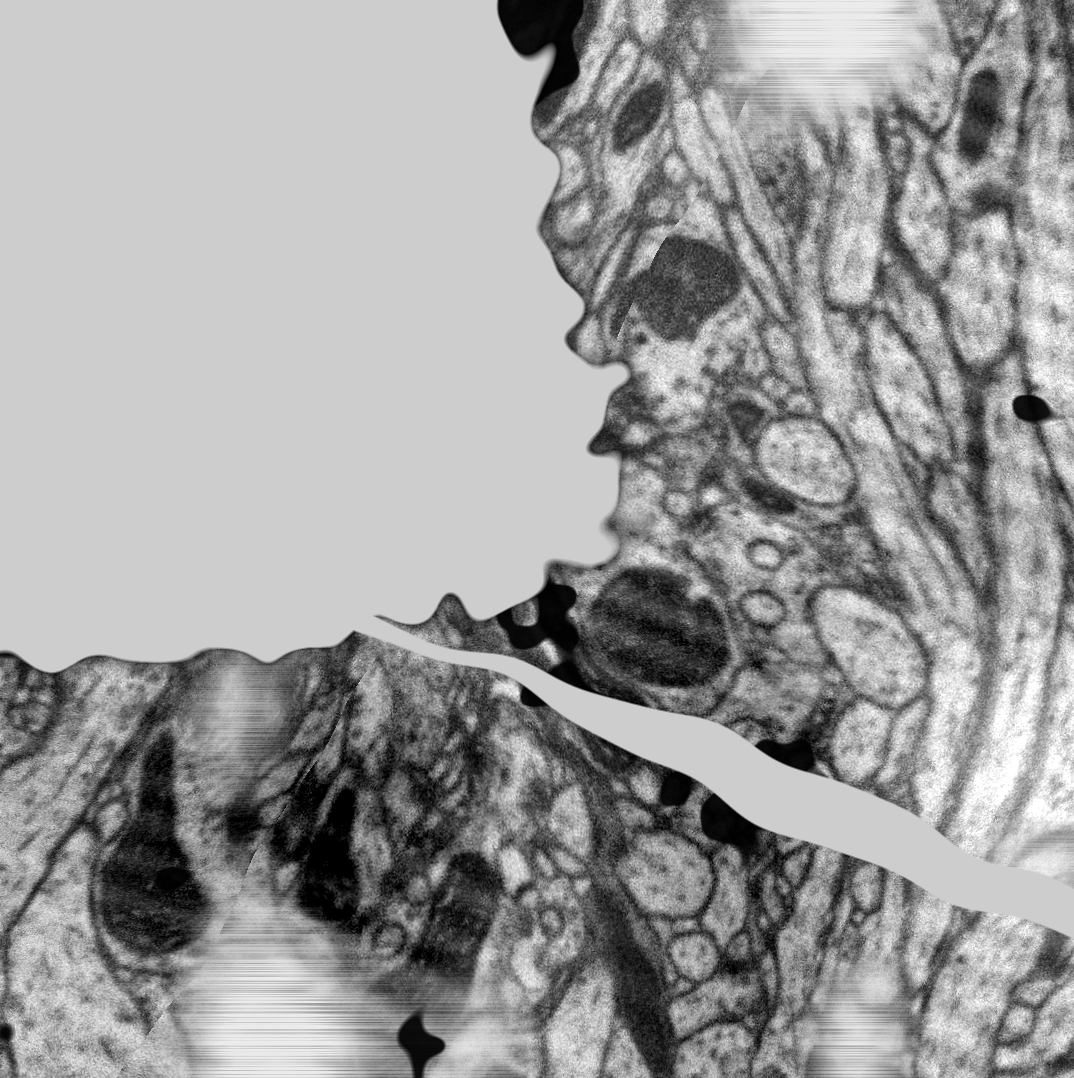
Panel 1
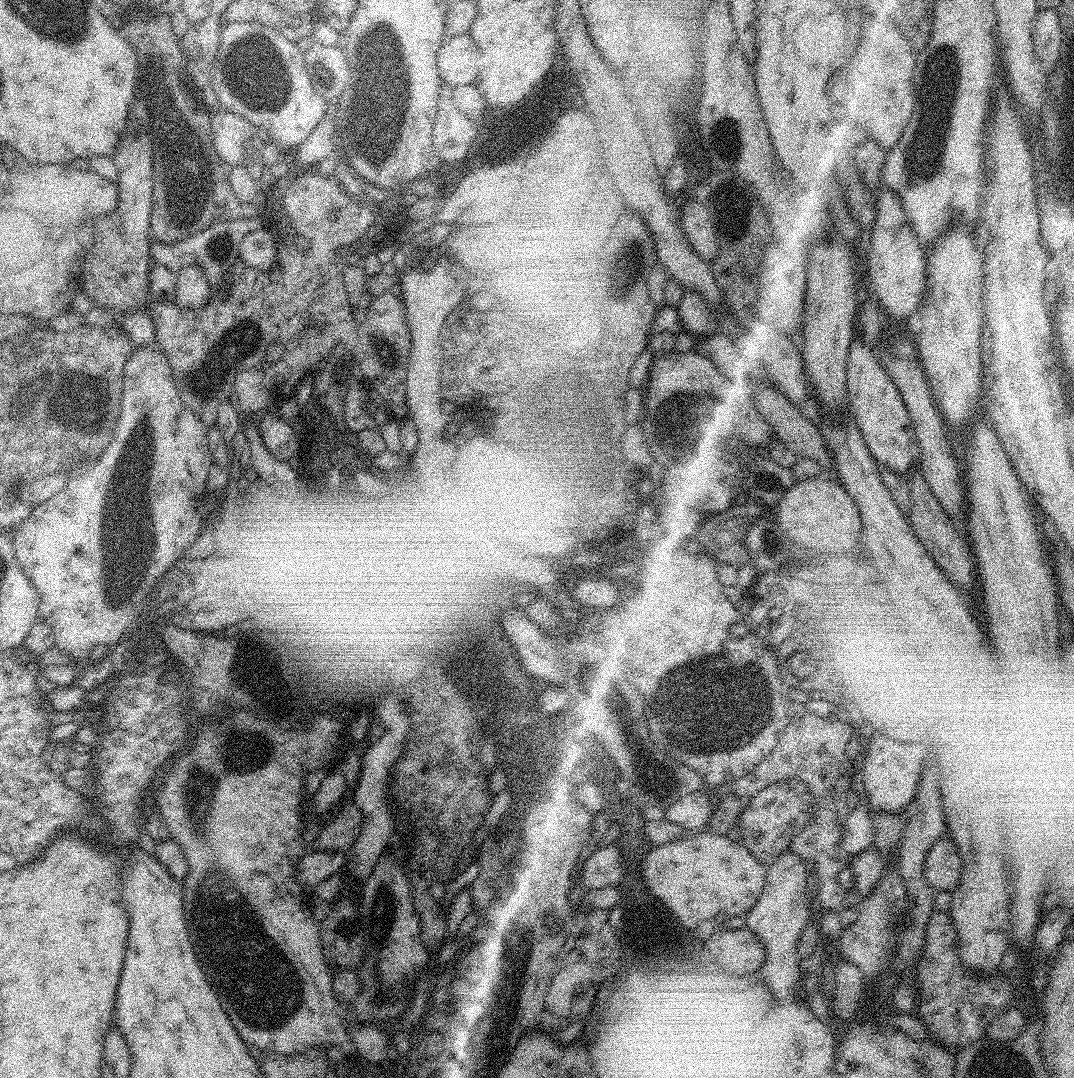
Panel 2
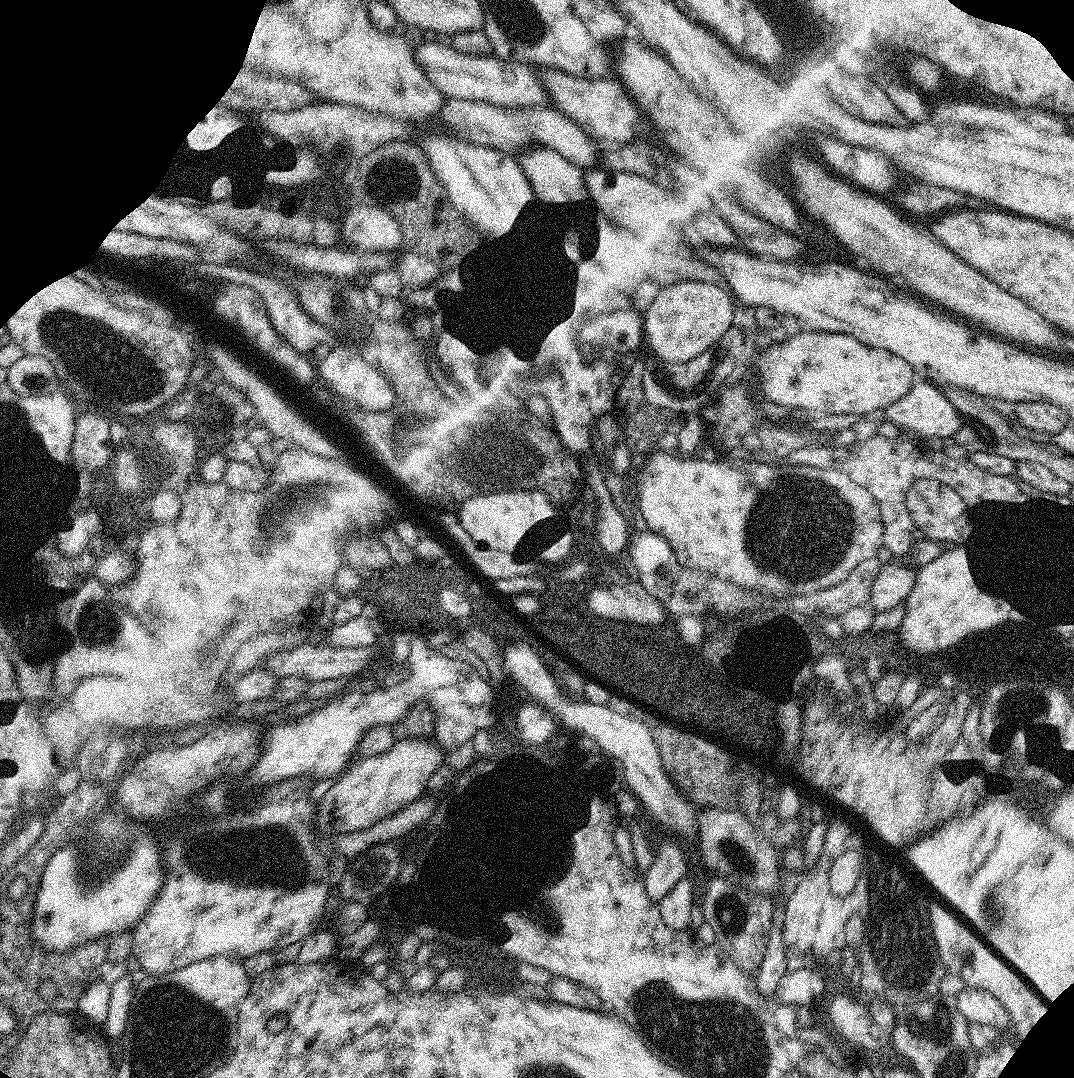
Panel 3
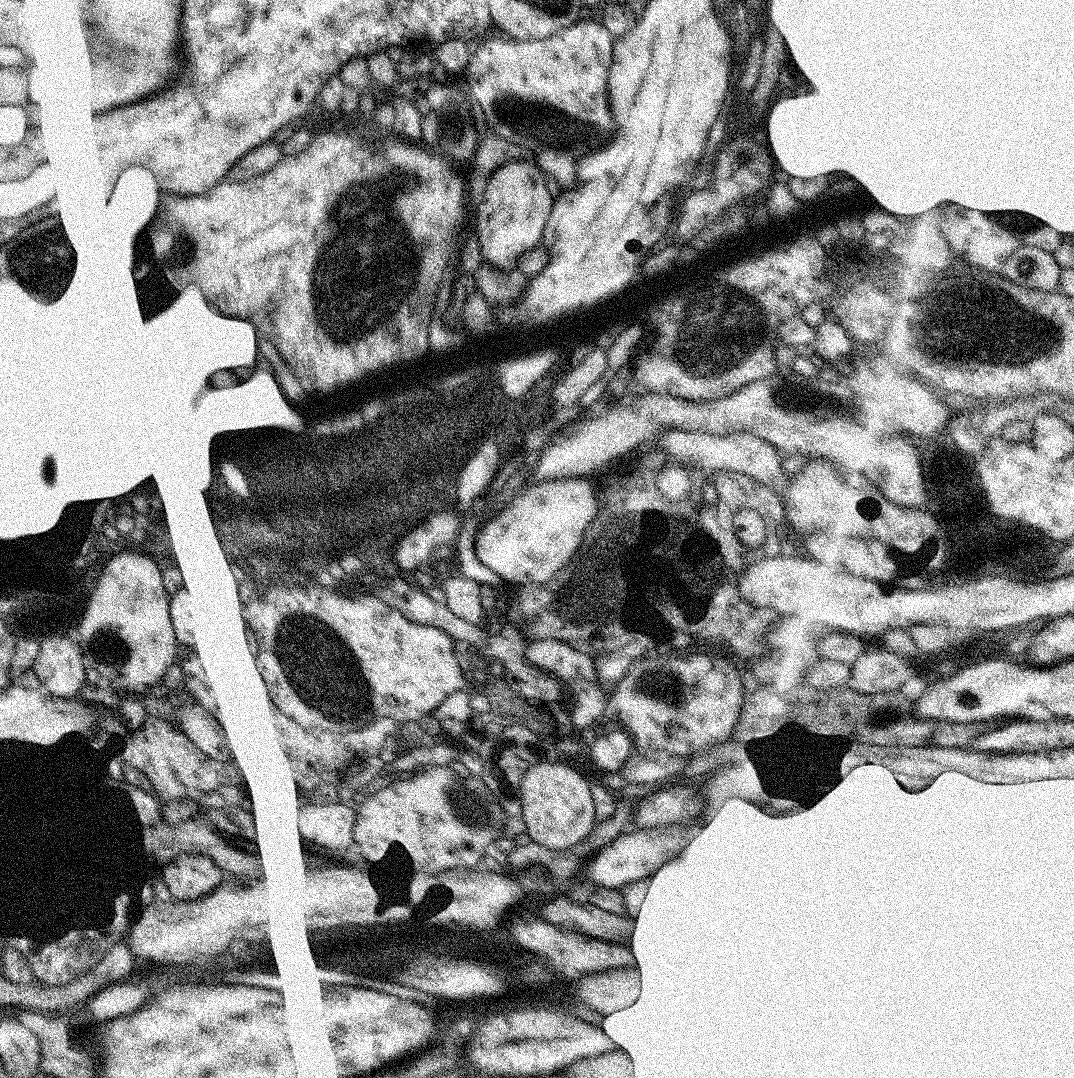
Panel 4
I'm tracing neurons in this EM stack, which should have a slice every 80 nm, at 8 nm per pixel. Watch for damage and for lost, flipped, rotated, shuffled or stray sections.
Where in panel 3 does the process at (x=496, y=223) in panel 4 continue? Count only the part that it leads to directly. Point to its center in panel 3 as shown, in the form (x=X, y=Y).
(x=377, y=788)

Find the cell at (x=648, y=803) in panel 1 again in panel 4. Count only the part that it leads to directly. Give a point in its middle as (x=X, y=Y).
(x=186, y=613)

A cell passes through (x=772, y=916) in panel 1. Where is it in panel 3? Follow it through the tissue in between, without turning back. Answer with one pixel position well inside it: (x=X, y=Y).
(x=883, y=466)

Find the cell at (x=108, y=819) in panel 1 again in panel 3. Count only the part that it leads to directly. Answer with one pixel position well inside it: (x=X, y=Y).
(x=565, y=993)

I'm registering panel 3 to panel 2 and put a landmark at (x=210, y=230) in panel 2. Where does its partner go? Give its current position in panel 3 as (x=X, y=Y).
(x=70, y=620)

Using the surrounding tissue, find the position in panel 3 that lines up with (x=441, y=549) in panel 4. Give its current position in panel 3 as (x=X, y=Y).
(x=593, y=581)

